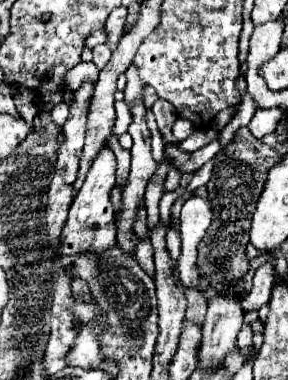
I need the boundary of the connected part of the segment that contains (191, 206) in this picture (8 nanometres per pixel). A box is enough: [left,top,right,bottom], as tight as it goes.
[178,195,212,287]

